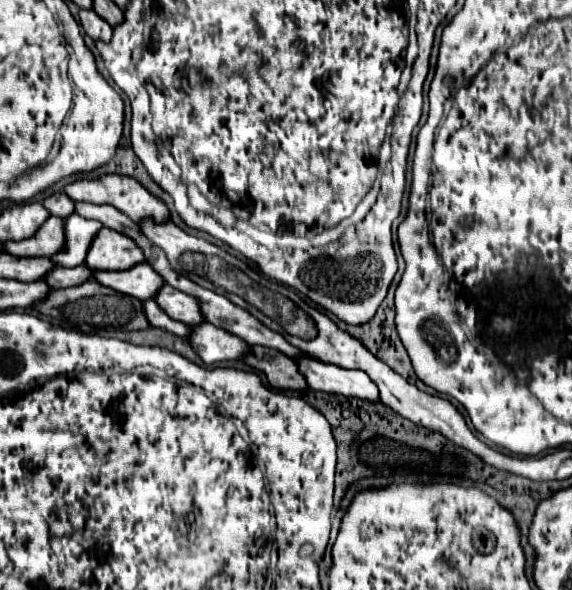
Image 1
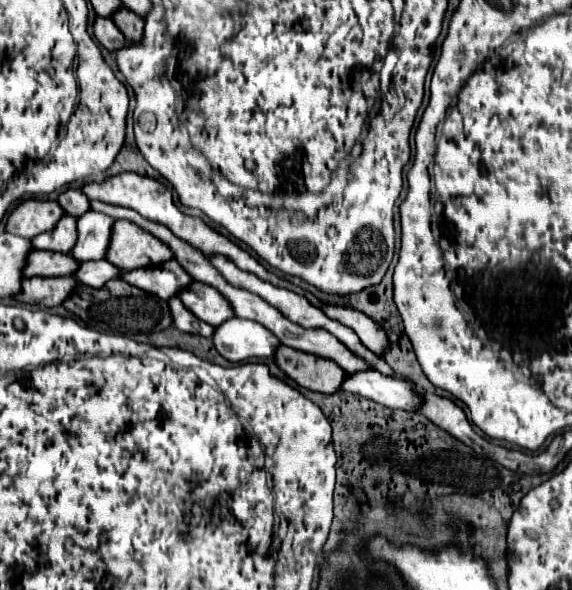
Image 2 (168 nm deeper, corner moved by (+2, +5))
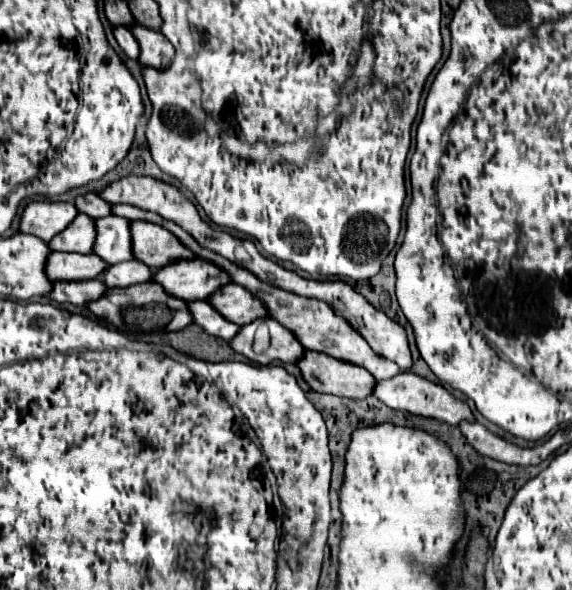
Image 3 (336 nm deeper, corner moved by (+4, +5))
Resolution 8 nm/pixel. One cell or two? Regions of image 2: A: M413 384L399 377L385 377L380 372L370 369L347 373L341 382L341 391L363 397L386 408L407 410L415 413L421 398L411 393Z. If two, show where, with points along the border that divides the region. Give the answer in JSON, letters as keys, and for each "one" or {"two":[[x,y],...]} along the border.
{"A":"one"}

